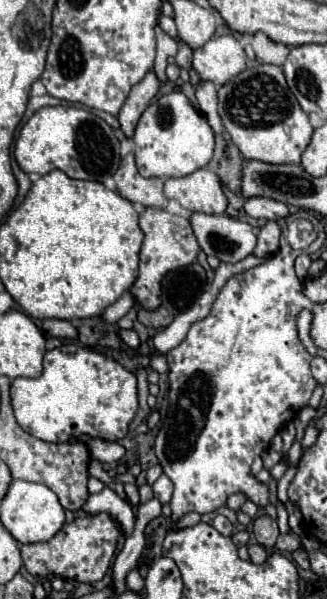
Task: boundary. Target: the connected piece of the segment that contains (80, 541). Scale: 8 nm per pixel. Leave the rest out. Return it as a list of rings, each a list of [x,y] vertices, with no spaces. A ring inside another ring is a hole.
[[[100,512],[100,514],[76,518],[74,522],[64,524],[52,540],[26,544],[20,548],[20,552],[22,552],[24,566],[30,574],[36,576],[54,574],[76,582],[98,582],[102,580],[102,576],[108,572],[112,564],[118,546],[118,536],[120,536],[120,526],[114,522],[110,514]]]

